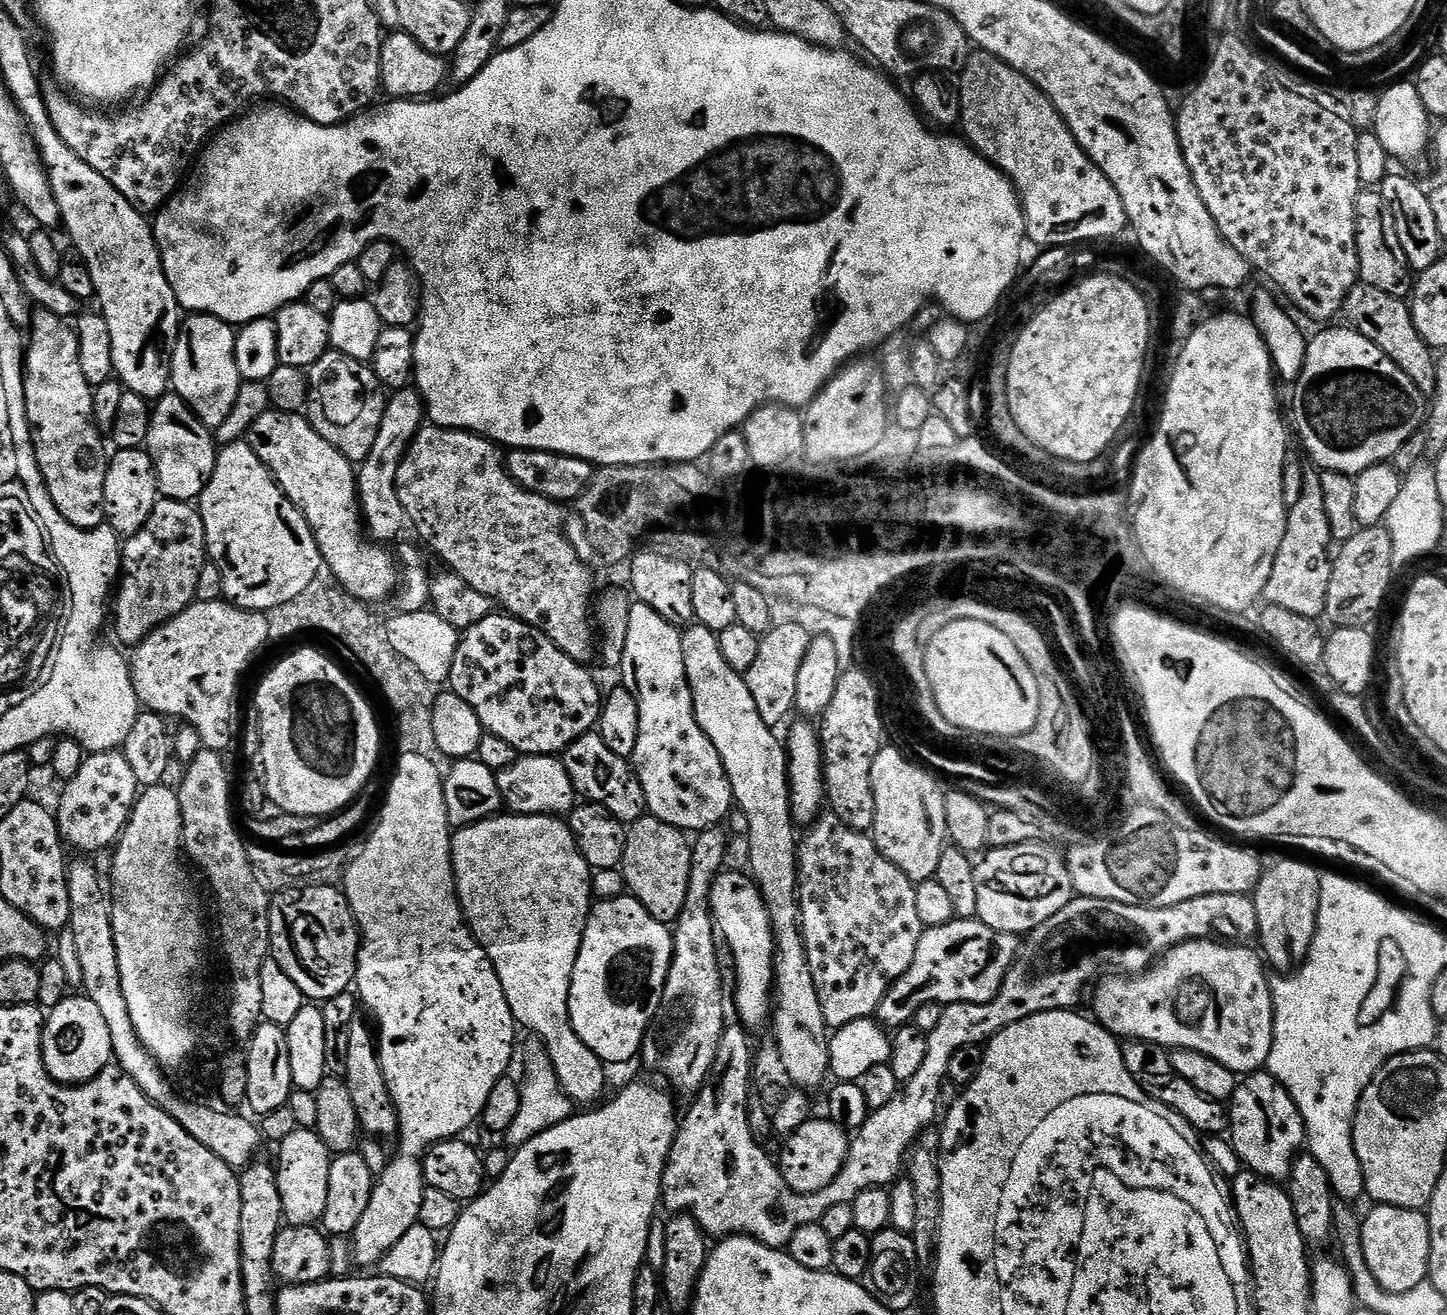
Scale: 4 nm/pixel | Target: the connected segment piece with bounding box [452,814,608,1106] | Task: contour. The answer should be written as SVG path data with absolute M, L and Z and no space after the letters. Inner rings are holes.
M497 814L491 816L489 820L483 820L477 824L467 824L464 828L455 829L452 838L452 869L456 871L456 895L460 898L460 908L464 911L464 919L468 921L468 926L476 936L476 941L486 950L486 954L498 974L498 982L502 982L502 990L506 994L506 1002L510 1002L510 1010L514 1014L517 1025L523 1031L525 1028L525 1033L537 1036L539 1040L543 1040L544 1049L550 1054L550 1062L554 1066L554 1074L558 1074L558 1082L565 1094L572 1099L573 1105L595 1105L601 1099L599 1096L603 1094L604 1083L608 1080L607 1074L604 1073L606 1065L604 1061L598 1058L598 1054L594 1054L594 1050L590 1050L590 1046L586 1046L586 1042L582 1042L582 1038L578 1038L578 1034L572 1029L570 1010L568 1009L574 962L578 962L578 950L582 946L588 914L591 912L594 903L592 895L593 869L589 868L586 858L582 858L582 854L576 845L574 834L568 829L567 819L558 816Z

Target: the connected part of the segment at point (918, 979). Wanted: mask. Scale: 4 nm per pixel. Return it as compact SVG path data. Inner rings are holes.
M954 918L942 926L924 928L921 940L914 953L910 968L892 984L882 998L878 1009L878 1020L885 1029L895 1030L915 1021L916 1012L927 1004L985 1004L998 994L1010 966L1020 954L1021 937L1015 932L999 932L986 926L978 918L962 920Z

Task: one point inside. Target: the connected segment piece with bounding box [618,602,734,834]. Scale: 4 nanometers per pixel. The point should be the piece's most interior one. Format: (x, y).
(685, 784)

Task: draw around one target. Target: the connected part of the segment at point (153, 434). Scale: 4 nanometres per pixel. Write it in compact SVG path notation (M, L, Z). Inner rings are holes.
M167 394L155 401L146 451L156 467L160 496L166 500L199 501L214 474L218 445L213 433L181 396Z

